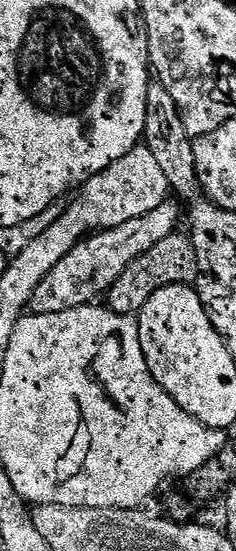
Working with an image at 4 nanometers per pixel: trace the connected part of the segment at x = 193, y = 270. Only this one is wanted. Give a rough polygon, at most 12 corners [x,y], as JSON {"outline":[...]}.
{"outline":[[177,230],[137,258],[106,293],[123,316],[166,286],[195,285],[202,261]]}

